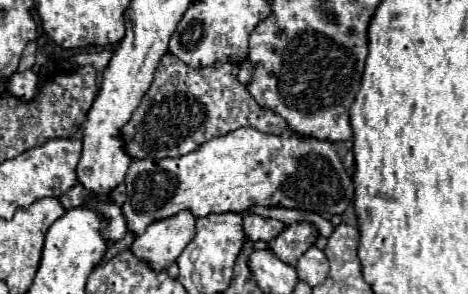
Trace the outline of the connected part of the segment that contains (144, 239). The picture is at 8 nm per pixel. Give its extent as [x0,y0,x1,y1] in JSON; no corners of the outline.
[131,209,195,269]

